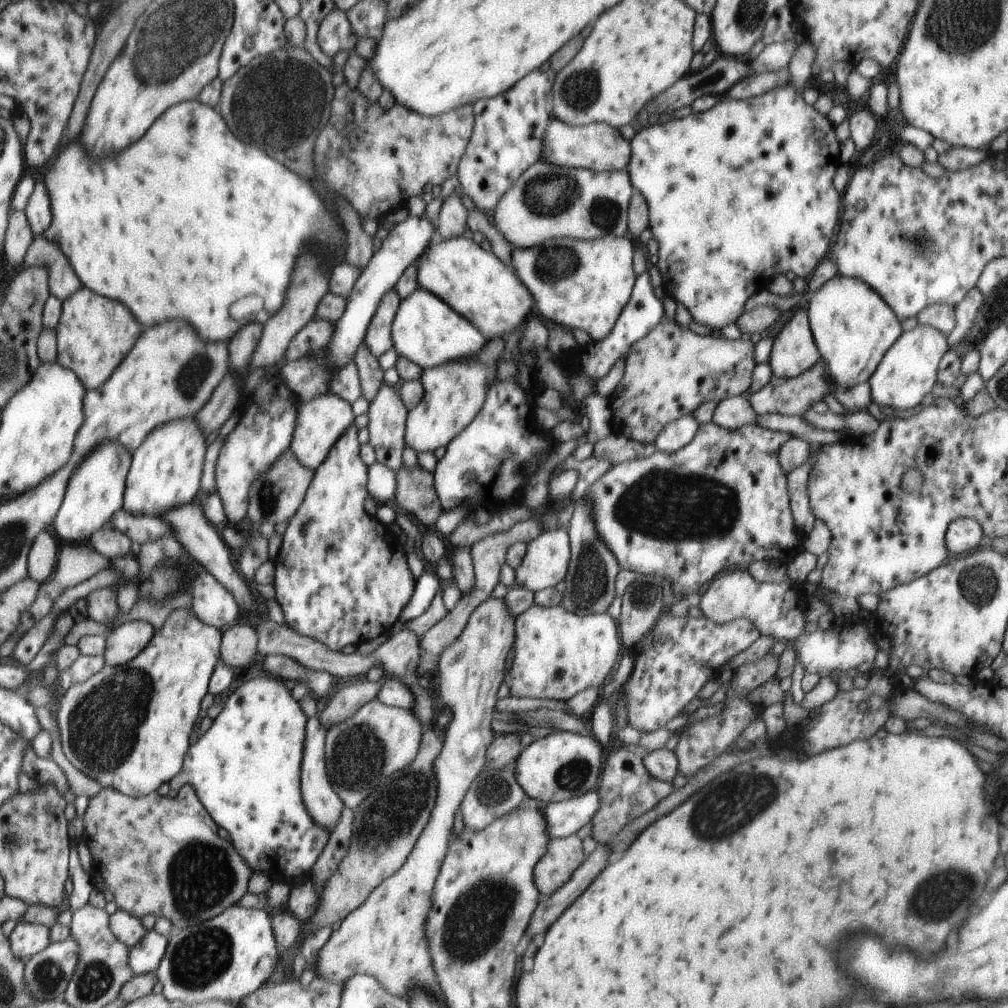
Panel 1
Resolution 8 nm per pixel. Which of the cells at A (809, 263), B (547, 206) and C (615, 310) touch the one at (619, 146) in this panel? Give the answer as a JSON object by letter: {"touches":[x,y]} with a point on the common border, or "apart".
{"A":{"touches":[629,155]},"B":{"touches":[580,168]},"C":"apart"}

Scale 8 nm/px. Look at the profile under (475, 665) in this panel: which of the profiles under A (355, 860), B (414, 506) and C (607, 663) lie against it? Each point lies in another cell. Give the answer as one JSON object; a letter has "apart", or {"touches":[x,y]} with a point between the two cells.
{"A":{"touches":[417,837]},"B":"apart","C":{"touches":[514,631]}}

